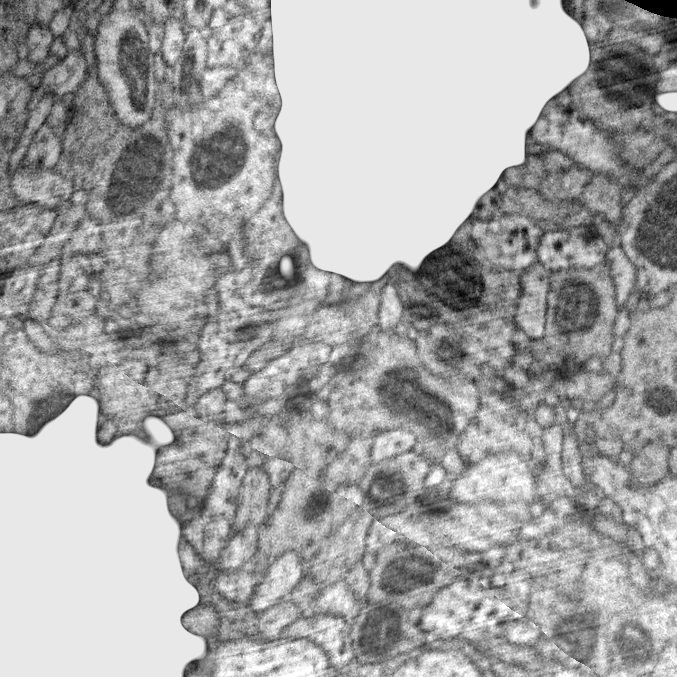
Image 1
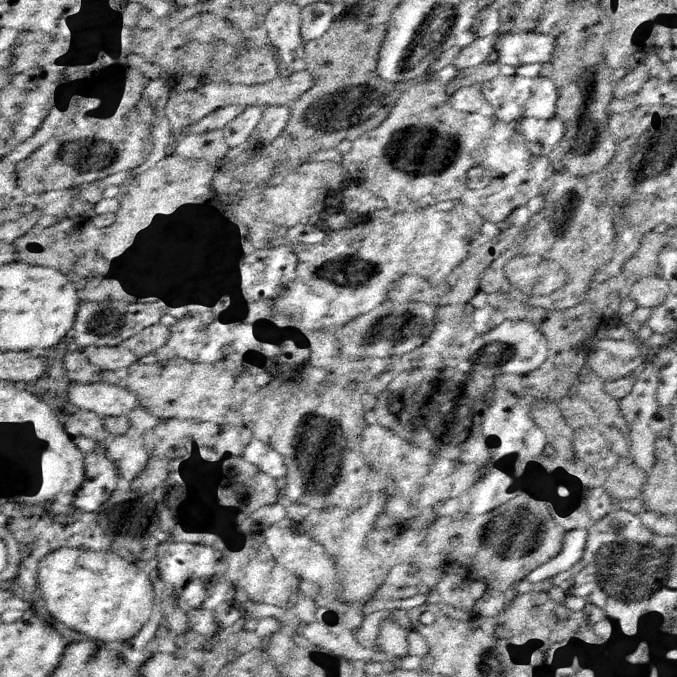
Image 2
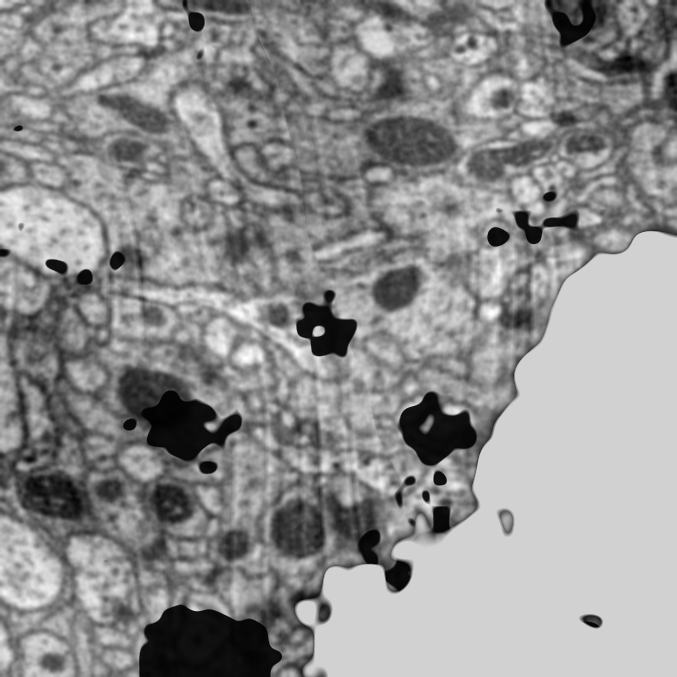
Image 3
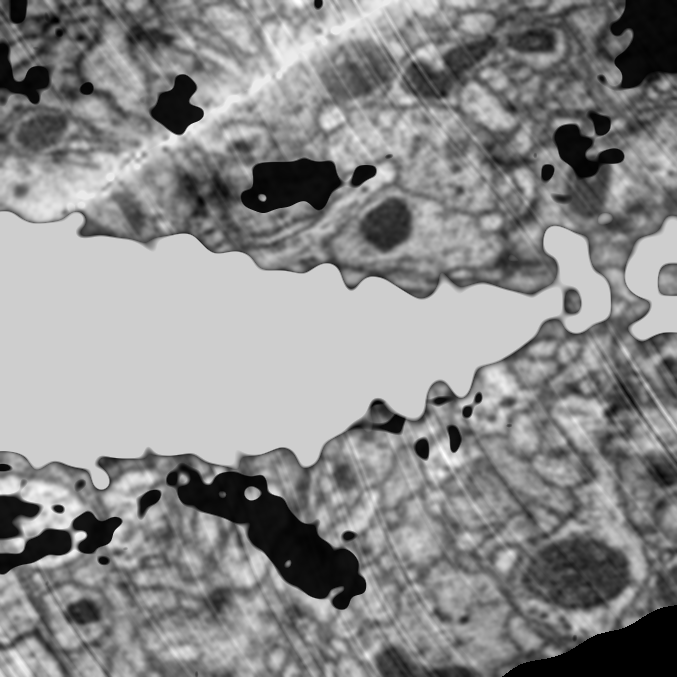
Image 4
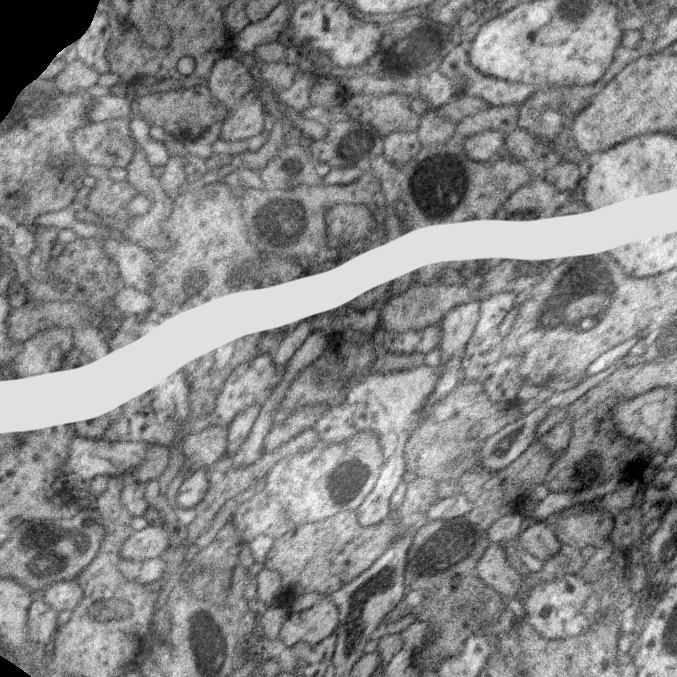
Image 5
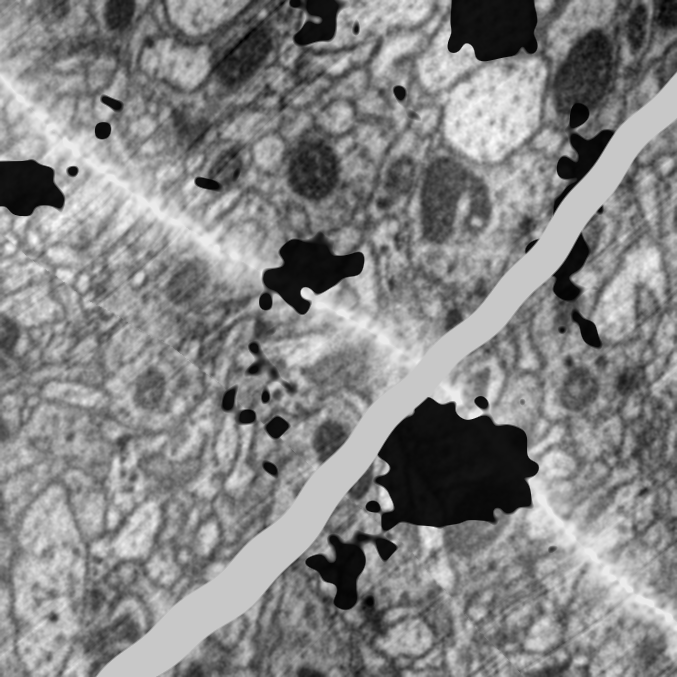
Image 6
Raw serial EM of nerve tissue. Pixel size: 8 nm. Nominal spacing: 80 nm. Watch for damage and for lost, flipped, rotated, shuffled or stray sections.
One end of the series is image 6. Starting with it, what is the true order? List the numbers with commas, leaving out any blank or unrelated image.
6, 5, 4, 3, 1, 2

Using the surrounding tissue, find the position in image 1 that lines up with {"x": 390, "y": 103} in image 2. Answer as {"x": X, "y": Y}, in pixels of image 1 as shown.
{"x": 159, "y": 146}

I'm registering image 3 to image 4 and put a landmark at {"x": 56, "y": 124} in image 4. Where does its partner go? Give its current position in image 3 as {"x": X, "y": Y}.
{"x": 141, "y": 146}

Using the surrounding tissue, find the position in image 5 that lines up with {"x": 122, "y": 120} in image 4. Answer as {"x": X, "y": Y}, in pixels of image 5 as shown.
{"x": 614, "y": 388}

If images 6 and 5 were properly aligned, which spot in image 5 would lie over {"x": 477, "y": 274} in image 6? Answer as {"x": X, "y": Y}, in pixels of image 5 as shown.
{"x": 560, "y": 366}

